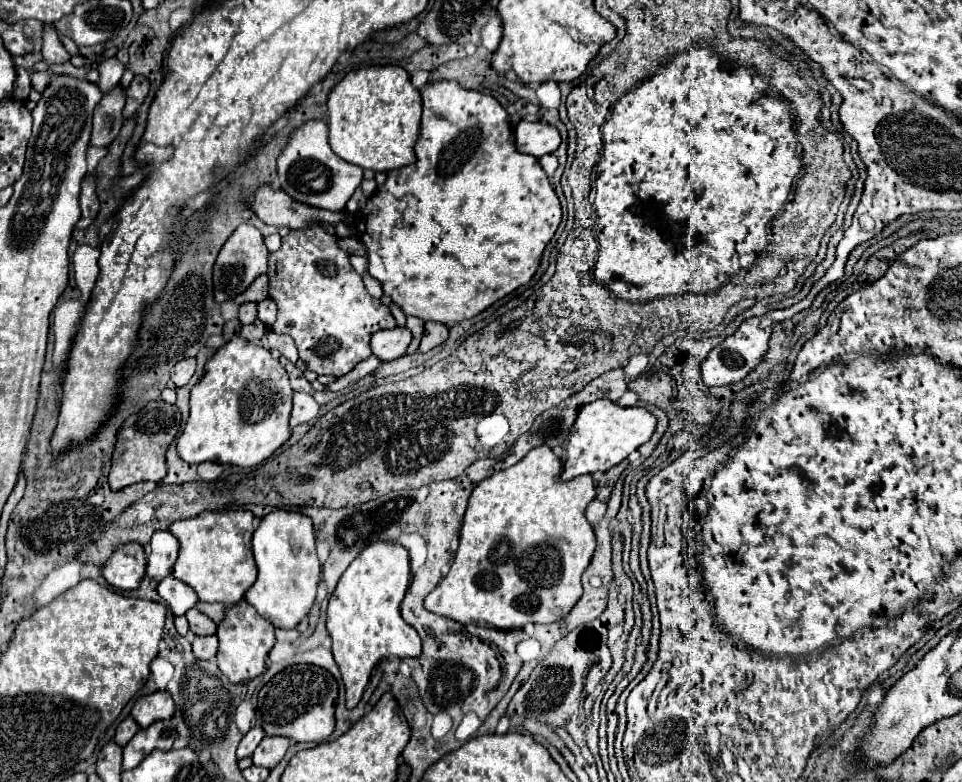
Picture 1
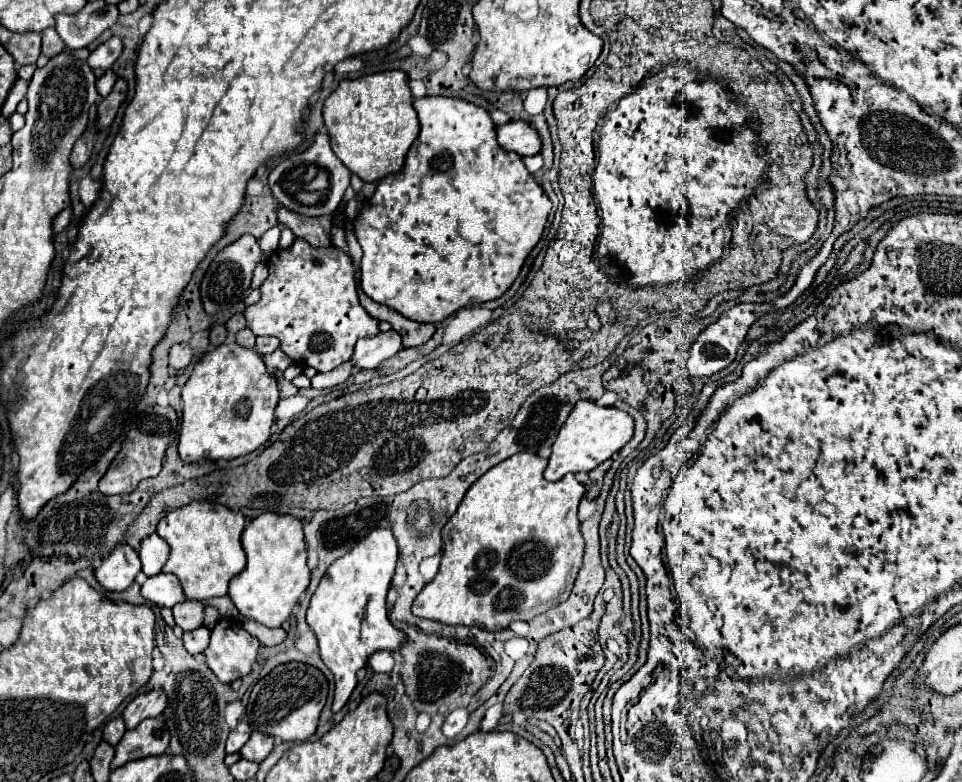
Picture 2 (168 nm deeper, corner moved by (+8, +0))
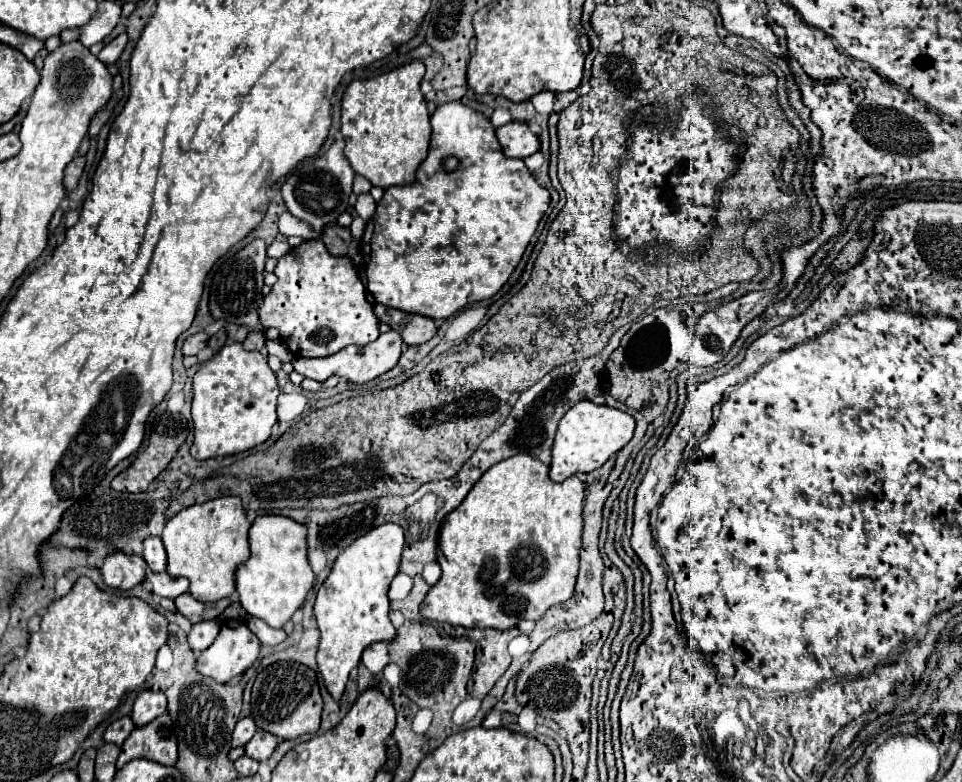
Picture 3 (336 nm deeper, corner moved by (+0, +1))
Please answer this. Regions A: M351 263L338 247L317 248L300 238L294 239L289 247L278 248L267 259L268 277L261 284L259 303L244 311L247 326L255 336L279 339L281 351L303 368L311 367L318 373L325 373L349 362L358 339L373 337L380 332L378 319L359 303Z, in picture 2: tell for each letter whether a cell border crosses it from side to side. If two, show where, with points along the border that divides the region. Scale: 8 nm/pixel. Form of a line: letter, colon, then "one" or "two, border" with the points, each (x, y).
A: one

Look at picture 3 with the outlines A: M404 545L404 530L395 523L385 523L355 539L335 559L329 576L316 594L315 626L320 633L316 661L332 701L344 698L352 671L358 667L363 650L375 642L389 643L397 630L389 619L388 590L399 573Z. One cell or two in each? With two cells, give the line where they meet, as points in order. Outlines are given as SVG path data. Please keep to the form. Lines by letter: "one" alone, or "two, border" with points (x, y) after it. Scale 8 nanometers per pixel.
A: one

